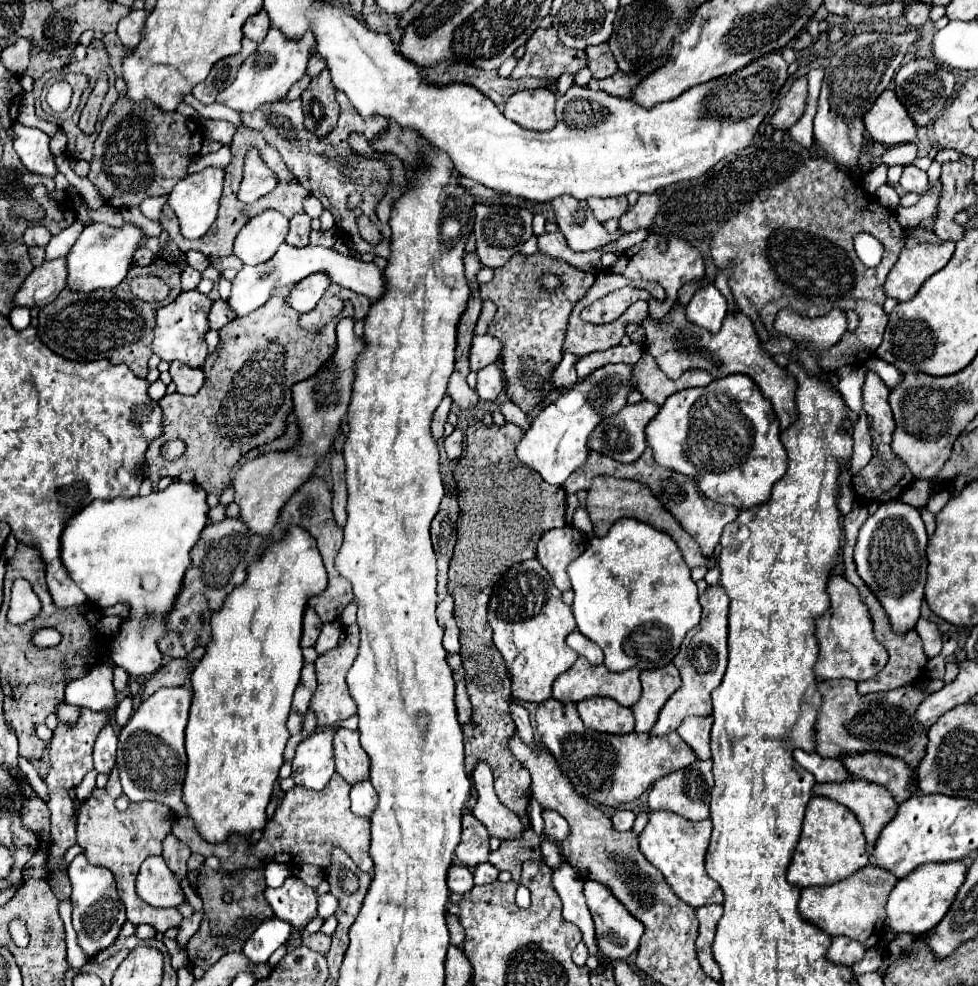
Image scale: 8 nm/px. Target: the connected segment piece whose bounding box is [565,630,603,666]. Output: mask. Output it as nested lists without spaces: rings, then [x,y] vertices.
[[[573,630],[565,642],[567,642],[567,646],[571,646],[579,656],[585,656],[593,666],[603,664],[603,650],[601,650],[595,642],[591,642],[589,638],[585,638],[579,630]]]

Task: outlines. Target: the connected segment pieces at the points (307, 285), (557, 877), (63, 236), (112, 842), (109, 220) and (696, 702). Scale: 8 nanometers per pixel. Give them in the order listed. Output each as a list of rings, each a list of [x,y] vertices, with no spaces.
[[[323,272],[311,274],[307,278],[303,278],[301,282],[295,284],[295,288],[291,290],[287,302],[291,308],[295,308],[297,312],[311,312],[315,308],[315,304],[321,300],[321,296],[325,294],[329,286],[329,278]]]
[[[563,862],[561,866],[553,868],[551,882],[563,902],[563,918],[581,928],[583,942],[589,946],[589,954],[601,962],[607,962],[599,954],[597,944],[595,944],[595,928],[593,928],[593,920],[591,920],[591,914],[589,914],[585,898],[583,898],[583,878],[581,878],[579,870],[575,870],[573,866],[567,866],[567,862]]]
[[[75,220],[69,228],[65,228],[61,234],[53,236],[51,242],[47,244],[47,260],[53,260],[53,258],[59,258],[63,254],[69,252],[69,248],[75,244],[75,240],[79,238],[79,234],[83,232],[83,228],[87,226],[89,222],[81,222],[81,220]]]
[[[117,768],[113,770],[107,786],[103,790],[93,790],[87,800],[79,806],[77,816],[77,844],[85,848],[85,856],[91,864],[105,866],[113,872],[117,880],[119,898],[123,900],[127,908],[127,920],[135,926],[139,924],[151,924],[157,928],[157,932],[167,932],[169,928],[179,926],[179,912],[175,908],[153,908],[145,906],[145,902],[135,892],[135,876],[139,872],[139,866],[149,856],[159,856],[163,846],[163,838],[171,830],[173,814],[159,802],[139,802],[129,804],[125,812],[119,812],[115,808],[115,798],[121,796],[121,784]]]
[[[104,205],[97,210],[87,207],[88,213],[94,223],[104,222],[111,226],[121,227],[125,220],[119,209]]]
[[[709,586],[705,592],[699,592],[699,602],[703,606],[701,622],[695,630],[687,632],[679,654],[675,656],[673,664],[681,672],[681,688],[667,700],[663,706],[659,720],[653,728],[653,734],[669,734],[675,732],[677,726],[687,716],[711,716],[711,692],[719,686],[725,668],[727,668],[727,612],[729,612],[729,598],[723,586]]]

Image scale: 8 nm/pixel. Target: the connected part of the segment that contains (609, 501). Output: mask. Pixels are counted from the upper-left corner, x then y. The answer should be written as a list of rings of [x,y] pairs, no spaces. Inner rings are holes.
[[[597,476],[591,484],[591,488],[587,490],[587,500],[585,500],[585,508],[587,508],[587,514],[593,522],[593,532],[597,536],[605,536],[609,532],[609,528],[613,526],[613,522],[617,522],[619,518],[635,518],[635,520],[641,520],[665,534],[669,534],[675,544],[679,546],[685,562],[689,568],[693,566],[707,566],[707,568],[713,568],[715,566],[715,560],[713,558],[705,558],[699,550],[699,544],[679,526],[679,522],[659,504],[659,500],[651,494],[651,490],[635,480],[617,480],[617,478],[611,478],[611,476]]]

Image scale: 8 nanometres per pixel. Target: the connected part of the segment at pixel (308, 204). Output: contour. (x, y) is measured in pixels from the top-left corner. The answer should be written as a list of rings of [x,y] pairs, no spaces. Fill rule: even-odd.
[[[307,196],[305,202],[303,202],[303,206],[305,206],[305,214],[309,218],[319,218],[321,212],[323,212],[323,206],[321,206],[319,200],[315,200],[315,196]]]

